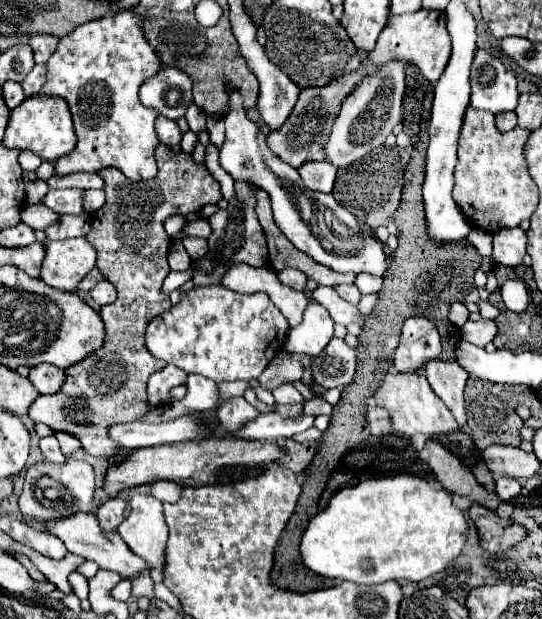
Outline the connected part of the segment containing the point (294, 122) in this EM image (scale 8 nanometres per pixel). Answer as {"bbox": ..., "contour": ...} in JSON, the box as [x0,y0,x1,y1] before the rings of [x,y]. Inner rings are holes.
{"bbox":[267,61,381,167],"contour":[[[363,61],[361,67],[353,73],[345,73],[341,75],[339,79],[333,79],[331,83],[323,85],[323,87],[307,87],[307,89],[301,89],[299,93],[299,99],[291,111],[291,115],[287,117],[287,121],[271,131],[267,135],[267,145],[269,149],[281,157],[285,163],[289,163],[291,167],[301,167],[303,163],[307,161],[323,161],[323,147],[325,147],[325,141],[329,137],[329,127],[333,127],[339,111],[341,111],[341,103],[353,93],[353,89],[361,83],[363,77],[367,75],[373,75],[377,73],[381,67],[371,63],[371,61]],[[313,127],[319,127],[317,133],[313,133]]]}

